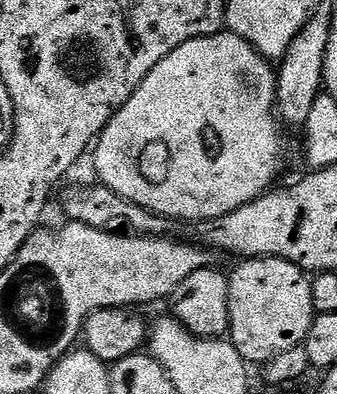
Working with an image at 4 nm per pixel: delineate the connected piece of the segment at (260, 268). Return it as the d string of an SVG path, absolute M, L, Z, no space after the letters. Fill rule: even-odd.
M249 257L241 260L237 265L240 266L234 271L231 270L228 278L228 306L230 307L228 323L230 340L238 355L242 355L246 363L253 363L252 361L267 363L292 348L303 346L312 321L317 315L314 299L310 299L312 282L309 274L281 257Z

